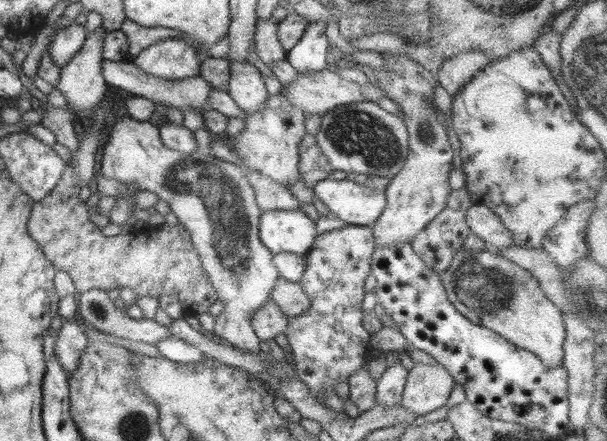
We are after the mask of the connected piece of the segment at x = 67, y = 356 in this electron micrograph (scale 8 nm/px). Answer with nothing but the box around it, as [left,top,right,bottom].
[55,321,88,374]

